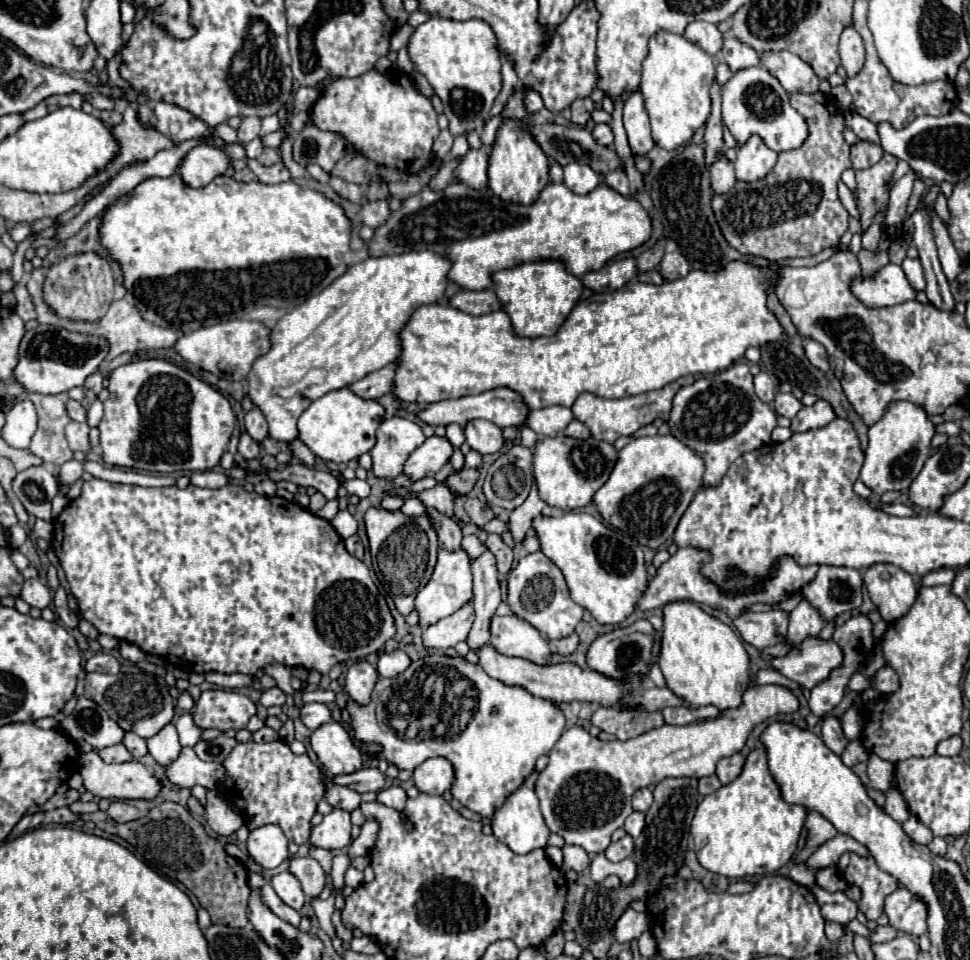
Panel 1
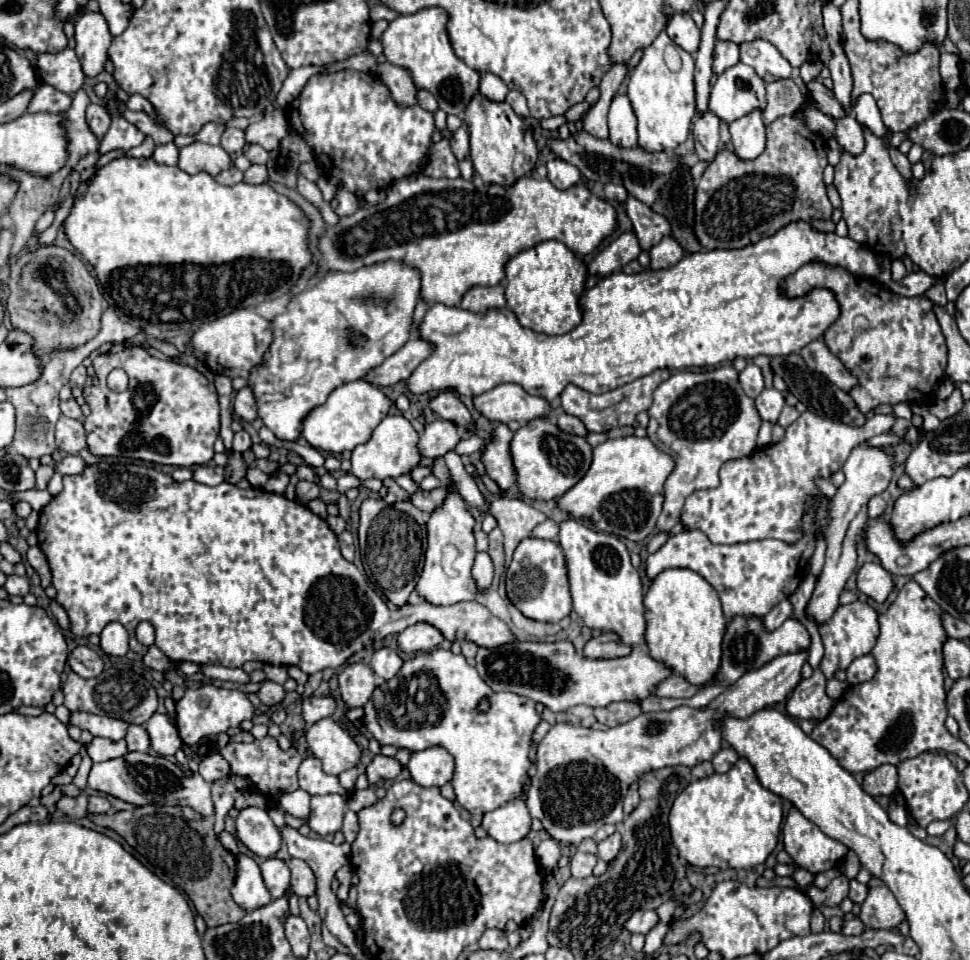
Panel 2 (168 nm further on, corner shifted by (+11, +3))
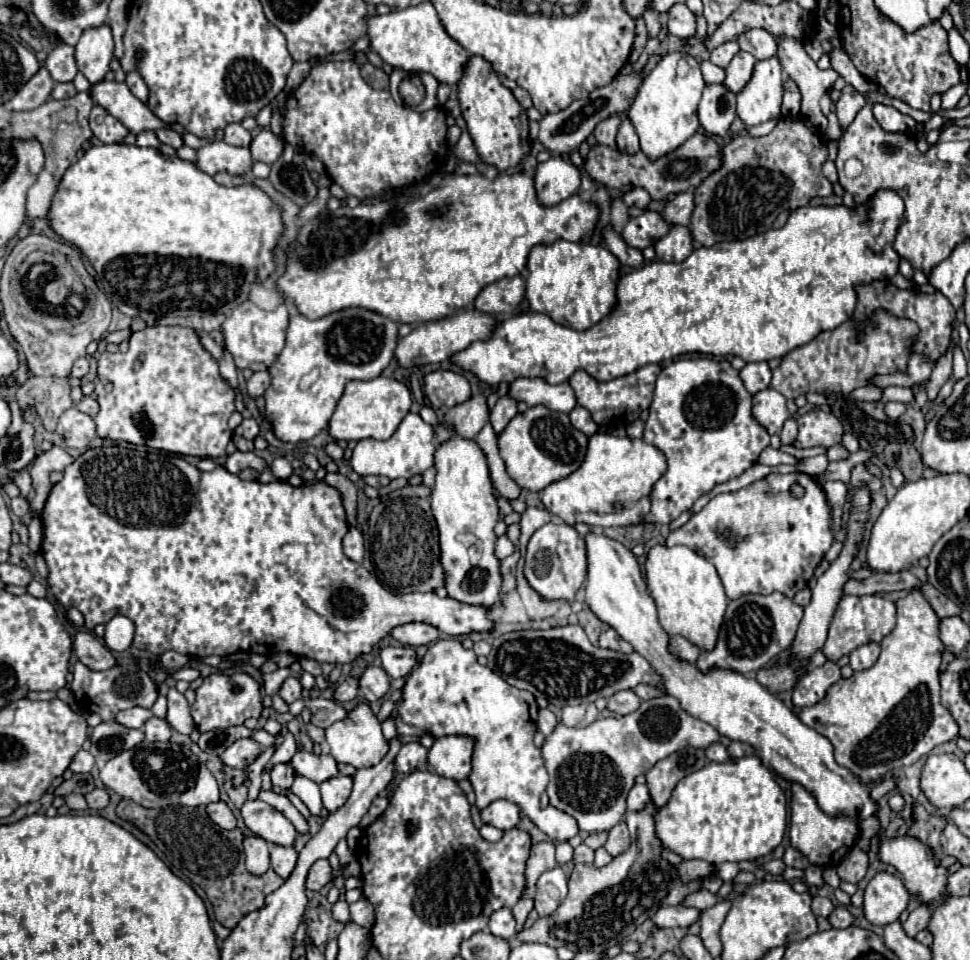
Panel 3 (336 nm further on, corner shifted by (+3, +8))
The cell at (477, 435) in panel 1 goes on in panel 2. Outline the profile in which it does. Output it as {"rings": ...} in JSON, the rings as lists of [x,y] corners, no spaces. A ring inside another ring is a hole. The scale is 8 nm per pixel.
{"rings":[[[444,390],[444,392],[438,392],[434,398],[430,398],[428,406],[432,408],[432,412],[444,420],[450,420],[462,428],[468,428],[468,430],[474,430],[474,422],[472,422],[472,416],[468,412],[468,408],[462,404],[462,400],[450,392],[450,390]]]}

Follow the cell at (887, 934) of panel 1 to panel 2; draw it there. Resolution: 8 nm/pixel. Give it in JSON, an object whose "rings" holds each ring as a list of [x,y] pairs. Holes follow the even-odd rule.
{"rings":[[[848,918],[844,924],[842,924],[842,930],[840,930],[844,936],[860,936],[864,932],[864,924],[860,918]]]}

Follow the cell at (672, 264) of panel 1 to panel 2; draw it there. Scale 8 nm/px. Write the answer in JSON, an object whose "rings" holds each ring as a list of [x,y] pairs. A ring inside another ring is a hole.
{"rings":[[[664,236],[656,246],[650,250],[650,268],[652,270],[662,270],[662,268],[672,268],[684,258],[684,250],[672,236]]]}

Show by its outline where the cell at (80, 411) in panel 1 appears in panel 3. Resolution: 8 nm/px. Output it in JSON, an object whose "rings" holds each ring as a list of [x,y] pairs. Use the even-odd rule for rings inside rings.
{"rings":[[[82,397],[82,399],[76,403],[76,409],[82,411],[82,413],[86,413],[86,415],[90,415],[90,417],[94,417],[94,415],[98,413],[98,403],[96,403],[96,399],[92,399],[92,397]]]}

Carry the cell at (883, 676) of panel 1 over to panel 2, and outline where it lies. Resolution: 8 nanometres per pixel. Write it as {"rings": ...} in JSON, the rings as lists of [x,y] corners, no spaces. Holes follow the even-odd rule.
{"rings":[[[866,654],[866,656],[860,656],[856,658],[848,668],[846,668],[846,680],[850,686],[854,684],[860,684],[860,682],[866,682],[874,676],[876,672],[876,662],[874,662],[874,656],[872,654]]]}

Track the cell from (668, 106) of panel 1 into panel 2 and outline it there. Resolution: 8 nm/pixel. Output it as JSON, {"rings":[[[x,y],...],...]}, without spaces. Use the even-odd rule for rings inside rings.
{"rings":[[[660,32],[660,36],[644,50],[642,60],[630,72],[628,80],[628,98],[632,110],[638,120],[638,146],[646,152],[674,150],[688,138],[692,118],[696,116],[696,100],[694,100],[694,58],[680,50],[682,70],[670,72],[664,64],[664,48],[668,46],[668,34]]]}

